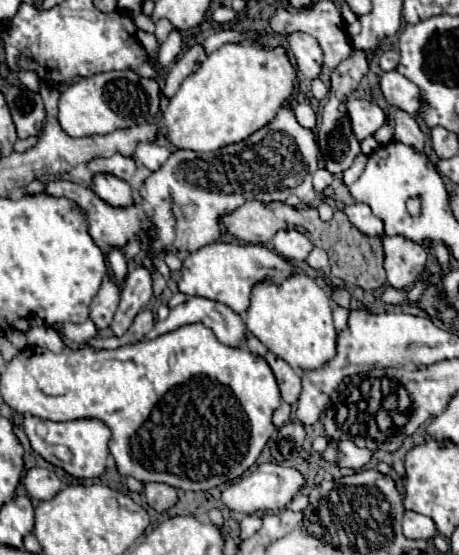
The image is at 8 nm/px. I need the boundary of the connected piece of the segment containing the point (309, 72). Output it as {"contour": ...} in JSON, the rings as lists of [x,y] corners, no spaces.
{"contour":[[[305,32],[287,34],[287,42],[289,42],[289,52],[295,56],[299,72],[307,80],[315,80],[323,66],[323,52],[319,42]]]}

